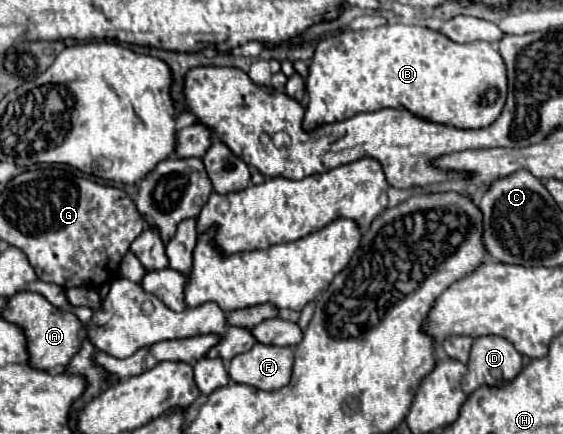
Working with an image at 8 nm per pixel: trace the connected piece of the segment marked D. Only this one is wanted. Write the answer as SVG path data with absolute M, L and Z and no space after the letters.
M480 336L472 344L468 372L462 378L462 390L472 394L482 384L512 380L522 368L522 356L502 336Z

